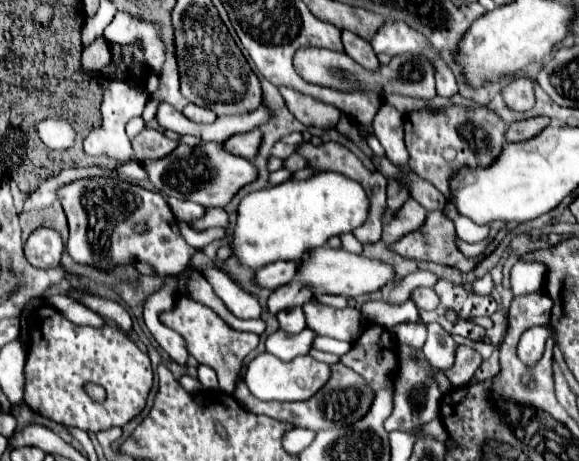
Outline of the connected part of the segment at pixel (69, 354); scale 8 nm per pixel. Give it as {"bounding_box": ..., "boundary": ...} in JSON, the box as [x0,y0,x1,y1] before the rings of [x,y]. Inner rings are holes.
{"bounding_box":[24,306,153,432],"boundary":[[[40,306],[40,336],[42,340],[30,340],[28,352],[26,352],[26,366],[24,366],[24,402],[38,414],[60,422],[64,426],[82,428],[86,432],[100,432],[114,426],[128,424],[134,416],[142,412],[146,406],[148,390],[153,383],[153,370],[148,355],[130,340],[128,334],[124,334],[114,324],[106,324],[102,328],[90,328],[90,326],[76,326],[70,320],[66,320],[58,310],[50,306]],[[94,382],[106,388],[108,398],[98,404],[92,402],[84,394],[84,384]]]}

